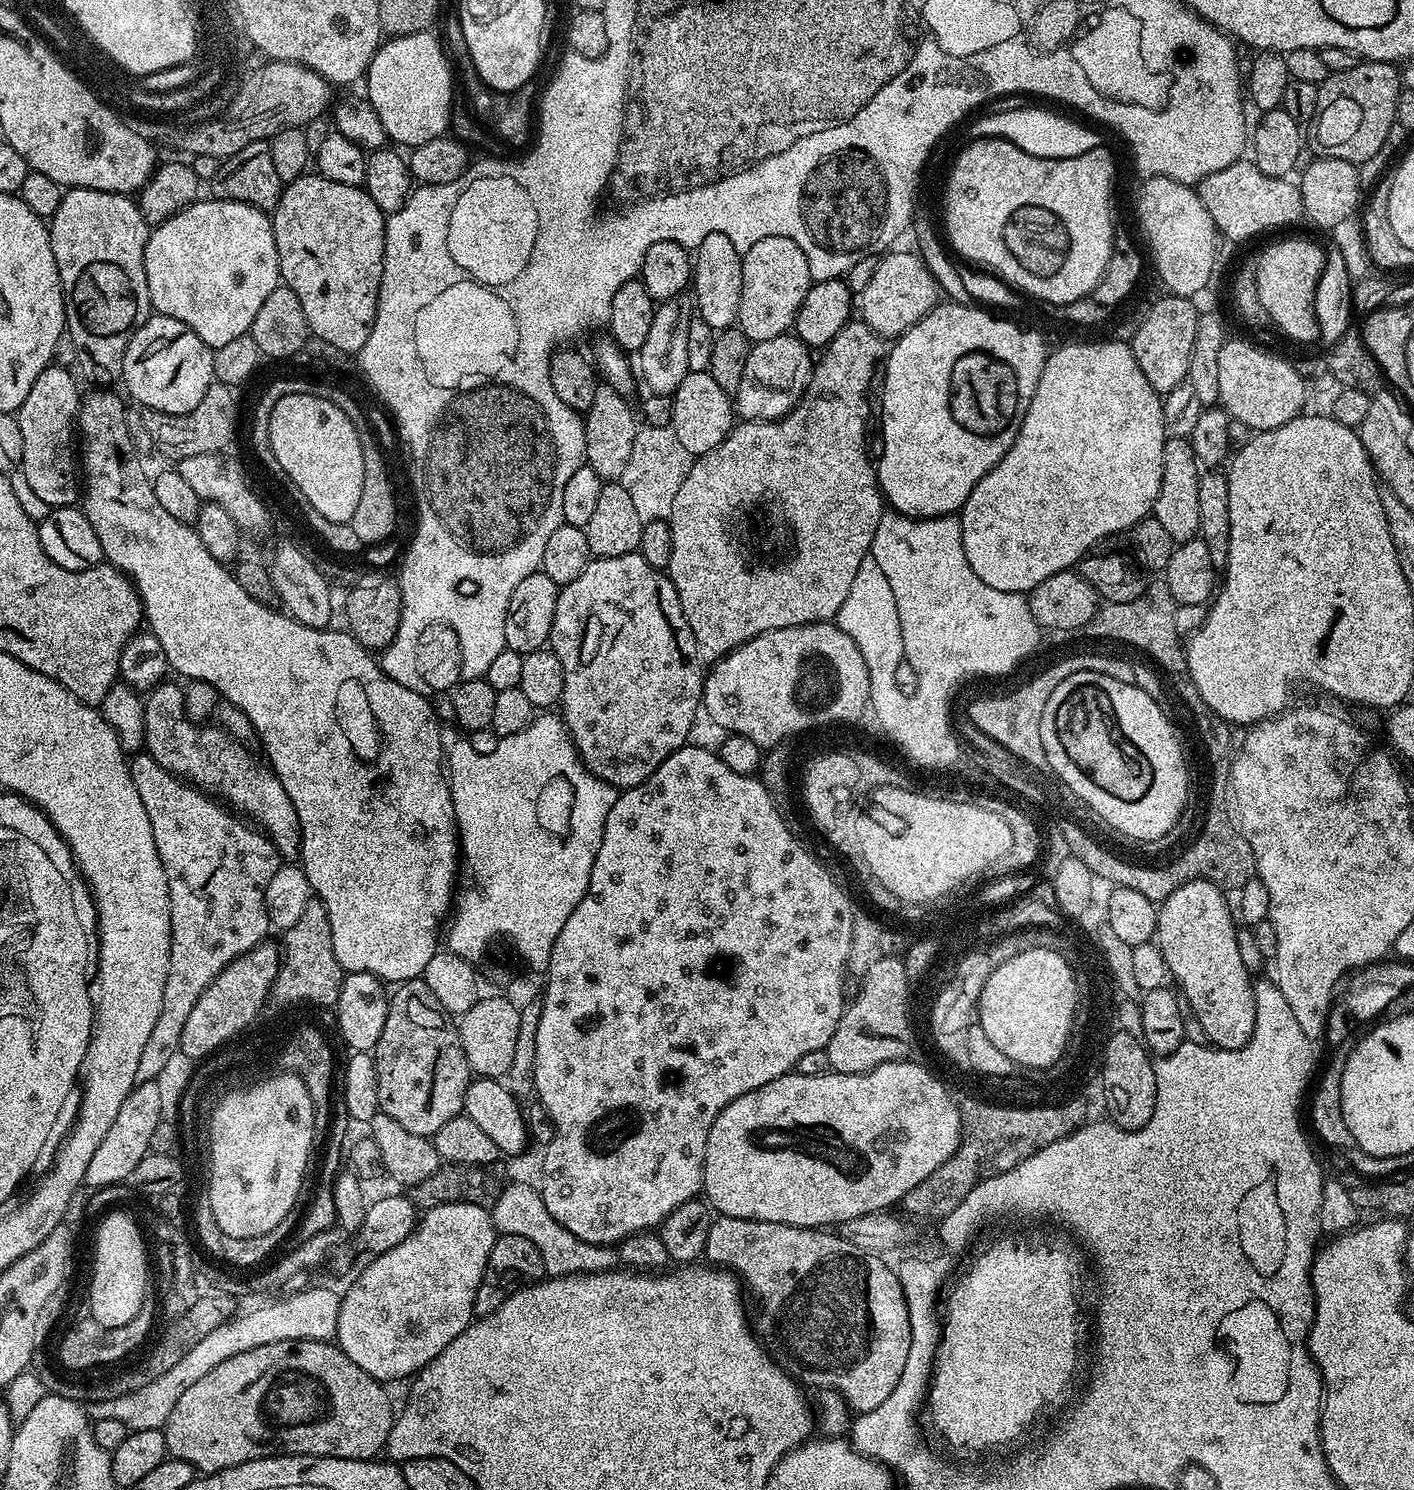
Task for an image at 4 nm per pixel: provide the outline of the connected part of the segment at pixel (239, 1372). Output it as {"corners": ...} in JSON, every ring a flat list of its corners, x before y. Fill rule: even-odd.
{"corners":[[287,1340,286,1342,270,1342,266,1346,254,1346,254,1350,246,1350,242,1354,234,1354,234,1358,226,1358,226,1362,218,1362,210,1374,206,1374,182,1398,178,1398,174,1410,170,1410,170,1418,162,1429,168,1447,168,1456,173,1460,185,1460,197,1473,211,1474,227,1468,239,1468,247,1460,261,1460,263,1456,280,1453,286,1456,333,1456,343,1460,376,1460,379,1452,385,1451,388,1435,392,1429,394,1408,392,1400,381,1381,375,1380,362,1366,354,1366,350,1358,335,1343,326,1340]]}

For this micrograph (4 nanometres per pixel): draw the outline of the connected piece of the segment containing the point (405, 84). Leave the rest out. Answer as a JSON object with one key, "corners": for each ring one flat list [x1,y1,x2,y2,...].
{"corners":[[426,31,385,39,376,49,366,73,366,81,368,80,366,99,374,106,376,117,382,122,385,137,389,141,397,140,392,141,397,145,408,144,409,149,445,135,450,128,450,117,454,107,452,68,448,65,448,56,444,53,443,46,432,35,431,31]]}

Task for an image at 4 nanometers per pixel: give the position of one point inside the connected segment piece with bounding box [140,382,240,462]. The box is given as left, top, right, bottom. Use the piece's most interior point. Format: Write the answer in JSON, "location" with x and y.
{"location":[207,429]}

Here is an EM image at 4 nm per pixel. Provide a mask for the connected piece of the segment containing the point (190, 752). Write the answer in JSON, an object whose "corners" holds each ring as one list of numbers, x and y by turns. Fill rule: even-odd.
{"corners":[[171,682,159,684,147,693,144,700,144,748,147,755,152,756,167,772,173,772,181,780,209,794,215,794,217,797,225,796,233,804,231,807,237,813,243,814,264,835,272,839,272,844,280,852,281,857,299,857,300,819,298,810,294,810,294,802,290,802,290,794,286,794,275,772,259,755,258,757,252,756,251,750,244,745,247,743,241,742,231,732,220,726,204,728,208,726,201,726,193,720,185,712,184,695,185,689]]}

